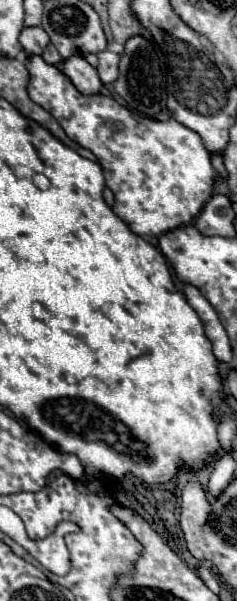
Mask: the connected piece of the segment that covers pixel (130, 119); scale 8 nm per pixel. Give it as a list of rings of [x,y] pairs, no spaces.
[[[42,57],[26,59],[26,67],[30,73],[30,99],[44,107],[60,123],[60,127],[74,143],[94,153],[94,157],[102,165],[106,185],[116,197],[112,209],[128,225],[132,233],[140,237],[160,237],[170,229],[190,223],[200,213],[204,203],[210,199],[216,173],[210,163],[210,153],[206,151],[198,133],[186,129],[176,119],[154,121],[148,117],[138,117],[106,95],[82,95],[74,89],[72,81],[58,67],[48,65]]]

